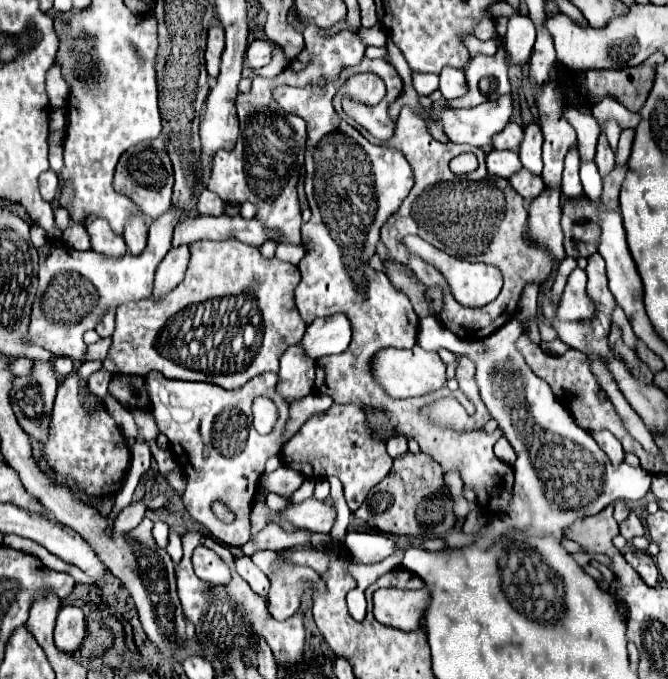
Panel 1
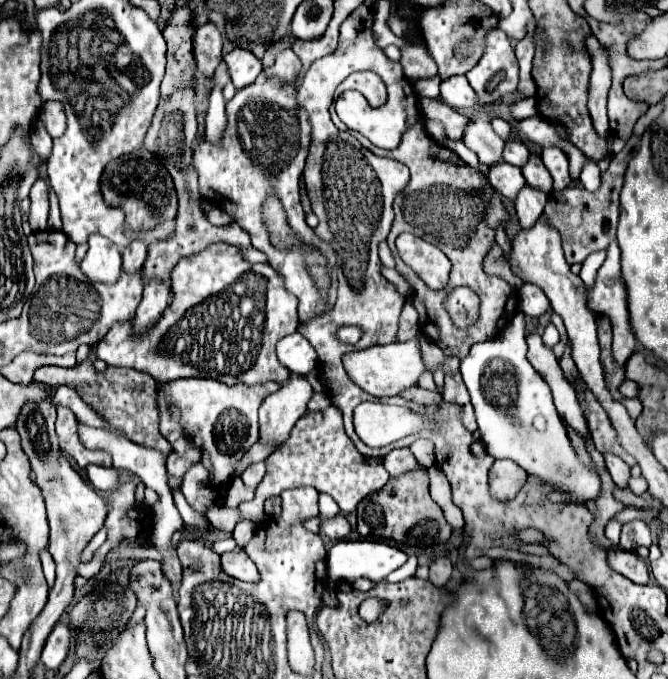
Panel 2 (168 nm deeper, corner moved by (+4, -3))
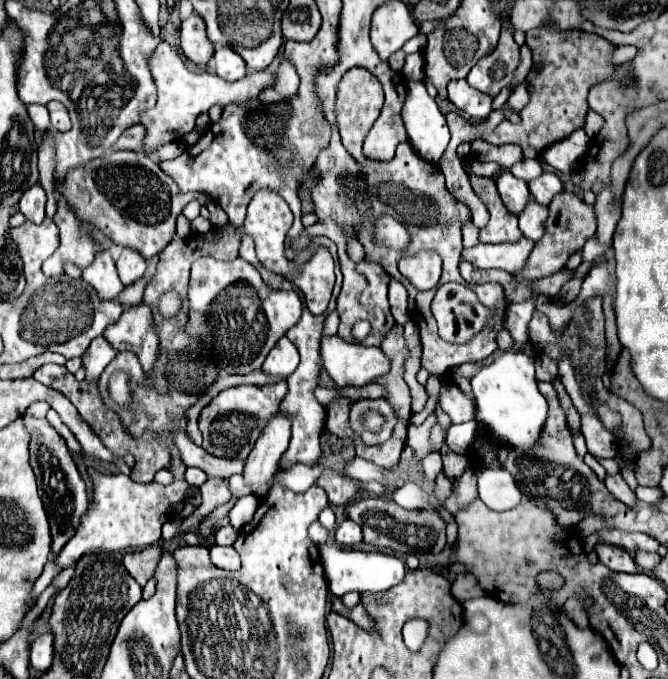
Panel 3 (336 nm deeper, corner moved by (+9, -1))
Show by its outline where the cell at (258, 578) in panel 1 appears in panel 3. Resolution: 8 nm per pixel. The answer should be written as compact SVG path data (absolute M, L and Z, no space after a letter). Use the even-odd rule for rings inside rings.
M211 547L211 561L225 571L239 571L241 567L241 559L239 553L233 547Z

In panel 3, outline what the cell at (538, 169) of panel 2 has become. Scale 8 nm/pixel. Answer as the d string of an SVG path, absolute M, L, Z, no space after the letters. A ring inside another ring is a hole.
M547 171L543 175L539 175L537 179L529 181L527 185L529 185L529 191L531 191L533 199L537 203L541 203L541 205L549 205L551 199L553 199L553 195L563 189L561 179L555 173L547 173Z

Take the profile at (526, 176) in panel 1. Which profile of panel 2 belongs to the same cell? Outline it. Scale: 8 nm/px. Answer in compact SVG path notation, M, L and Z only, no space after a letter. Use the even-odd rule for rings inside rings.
M528 185L522 189L522 193L518 193L516 213L518 213L518 221L520 221L522 229L530 229L540 219L546 199L548 199L546 193L542 193L538 189L530 189Z

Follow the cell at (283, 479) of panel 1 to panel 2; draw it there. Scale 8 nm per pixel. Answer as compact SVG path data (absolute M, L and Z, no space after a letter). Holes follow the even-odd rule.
M234 477L234 481L230 481L230 487L228 487L226 507L238 507L242 501L252 501L254 492L255 489L248 489L240 477Z

